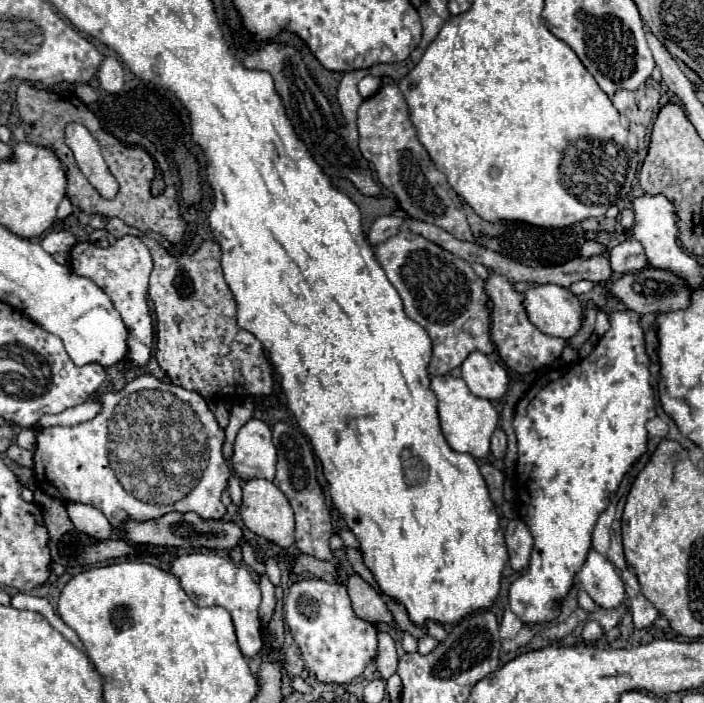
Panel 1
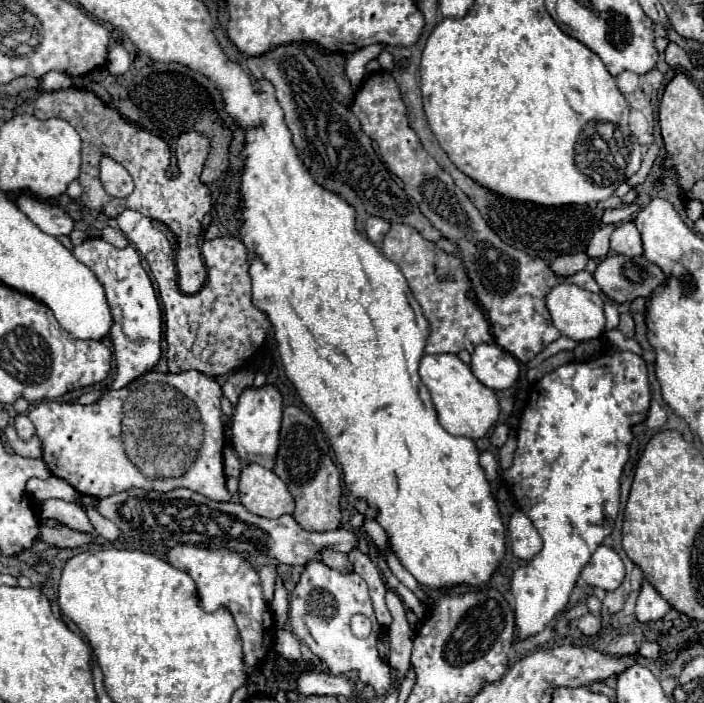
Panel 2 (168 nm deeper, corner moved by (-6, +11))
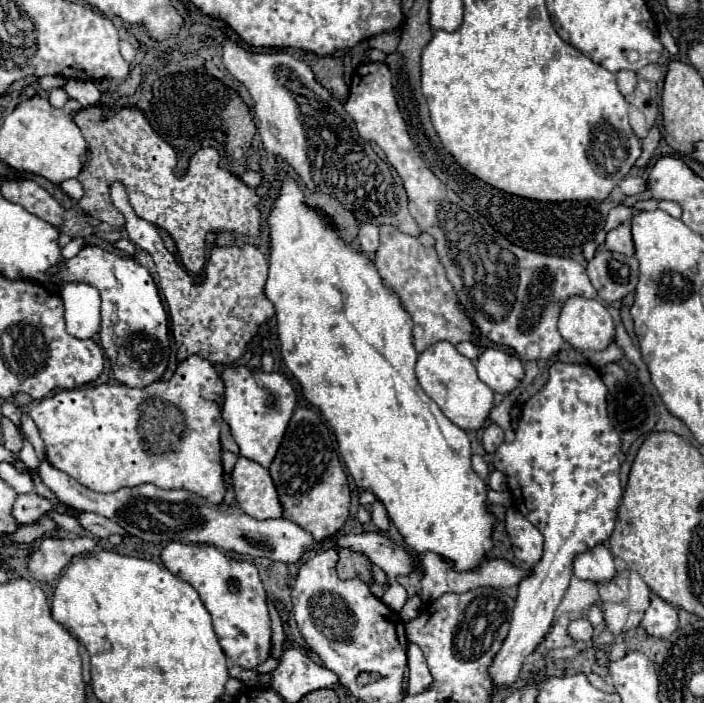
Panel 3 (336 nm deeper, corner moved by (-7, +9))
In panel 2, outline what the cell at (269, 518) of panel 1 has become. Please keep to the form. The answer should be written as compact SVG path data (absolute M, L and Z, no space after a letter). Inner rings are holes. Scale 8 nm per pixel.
M250 463L240 475L240 503L254 515L276 519L294 513L294 497L274 471Z

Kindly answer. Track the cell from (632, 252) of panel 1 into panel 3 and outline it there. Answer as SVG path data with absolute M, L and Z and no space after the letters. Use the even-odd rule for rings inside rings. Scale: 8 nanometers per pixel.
M627 219L625 223L621 223L617 229L607 233L605 239L605 247L613 253L621 253L621 255L633 255L635 247L633 247L633 239L631 239L631 221Z

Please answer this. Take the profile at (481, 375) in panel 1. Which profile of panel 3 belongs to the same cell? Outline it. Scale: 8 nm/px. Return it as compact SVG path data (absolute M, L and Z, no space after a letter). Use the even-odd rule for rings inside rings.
M487 347L479 355L477 373L485 385L501 395L509 395L525 377L521 361L513 353L497 347Z

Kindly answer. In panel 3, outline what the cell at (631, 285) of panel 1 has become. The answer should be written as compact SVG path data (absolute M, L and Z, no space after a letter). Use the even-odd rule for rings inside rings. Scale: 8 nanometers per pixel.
M599 249L587 263L587 275L599 297L613 303L635 291L639 281L639 263L635 257Z

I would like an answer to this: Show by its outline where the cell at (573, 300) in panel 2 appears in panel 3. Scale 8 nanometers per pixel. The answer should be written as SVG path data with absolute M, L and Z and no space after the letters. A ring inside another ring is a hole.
M571 297L561 309L559 333L579 351L603 351L615 339L615 325L601 301Z

